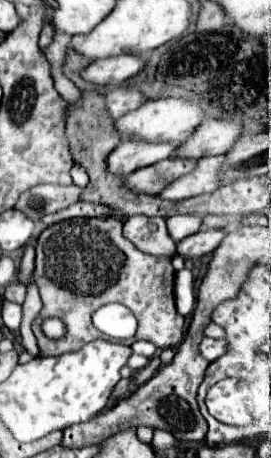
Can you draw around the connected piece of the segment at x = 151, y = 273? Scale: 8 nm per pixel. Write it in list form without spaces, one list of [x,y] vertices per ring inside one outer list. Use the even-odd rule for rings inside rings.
[[[73,218],[73,220],[63,220],[47,230],[41,232],[37,238],[35,246],[35,284],[39,288],[43,308],[39,316],[33,322],[33,332],[39,342],[39,348],[43,356],[59,356],[65,352],[79,350],[91,340],[97,340],[97,330],[91,322],[91,314],[109,302],[119,302],[125,304],[127,308],[133,310],[138,321],[135,334],[136,340],[149,340],[157,348],[175,348],[183,340],[183,330],[185,330],[185,318],[177,312],[175,308],[175,294],[173,294],[173,280],[175,280],[175,270],[171,266],[171,258],[153,258],[149,254],[139,252],[123,234],[121,234],[121,220],[117,218]],[[47,318],[59,318],[65,324],[65,336],[59,340],[51,340],[43,334],[41,326],[43,320]]]

